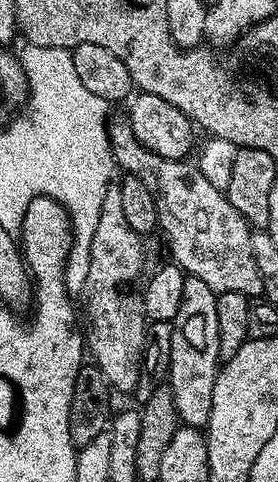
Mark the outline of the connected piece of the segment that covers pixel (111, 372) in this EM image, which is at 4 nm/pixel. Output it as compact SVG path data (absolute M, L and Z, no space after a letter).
M112 186L106 192L104 206L100 210L100 222L96 222L96 234L92 234L92 262L88 264L88 278L80 293L86 299L84 312L84 344L92 355L93 363L104 374L115 393L133 393L138 386L142 369L142 347L146 344L148 323L141 299L129 296L125 284L130 284L142 272L143 237L124 218L120 203L120 190Z

